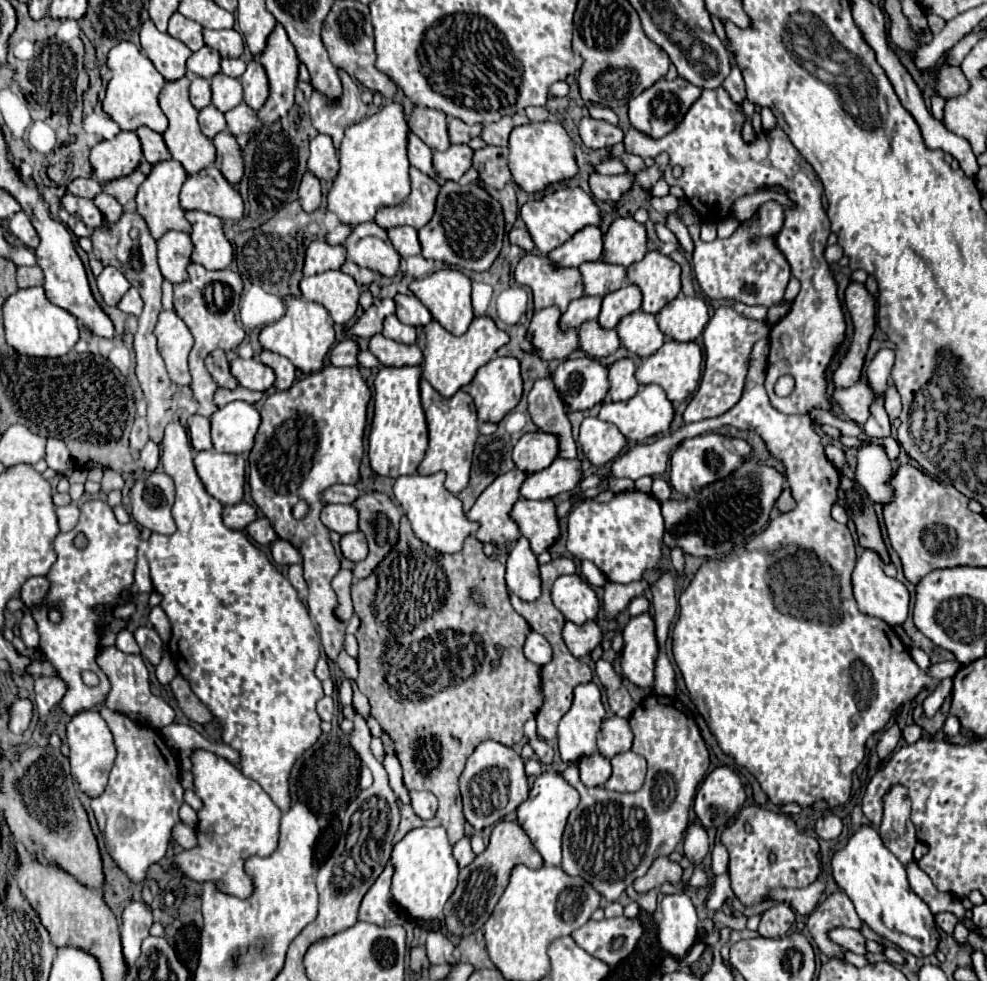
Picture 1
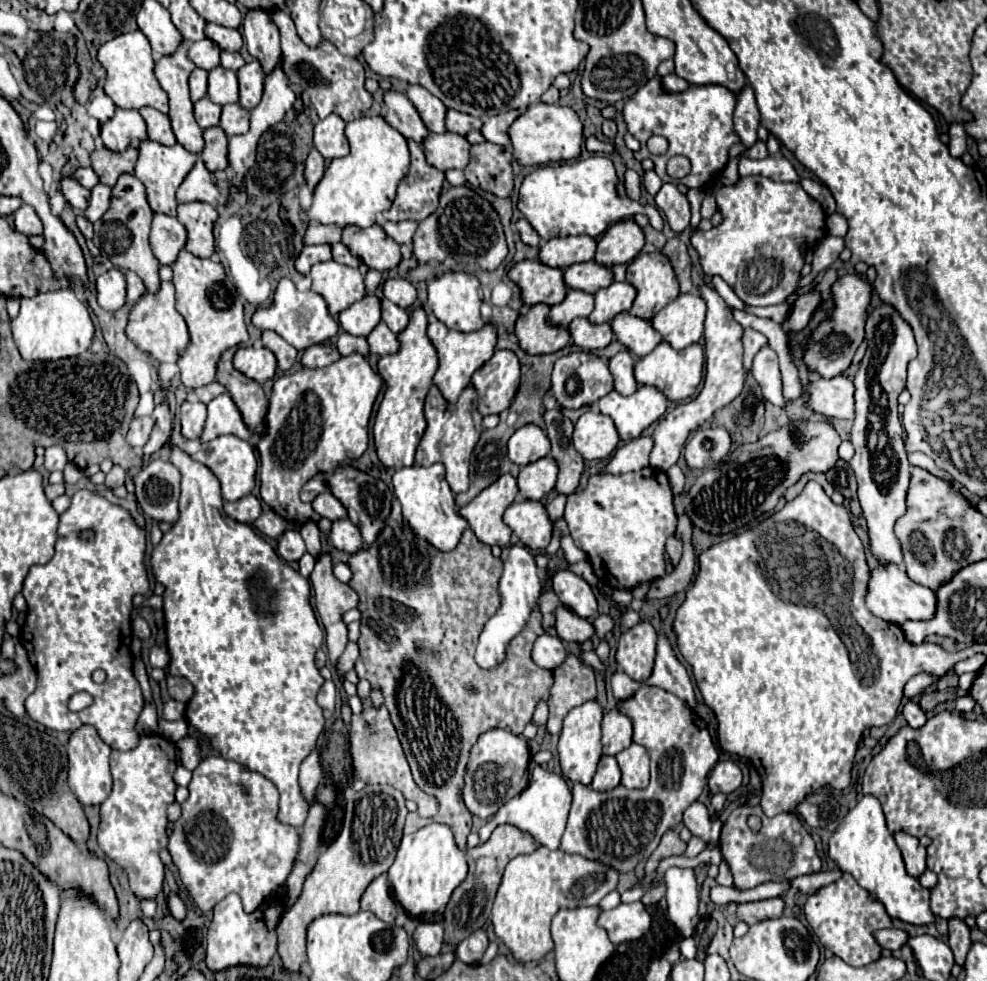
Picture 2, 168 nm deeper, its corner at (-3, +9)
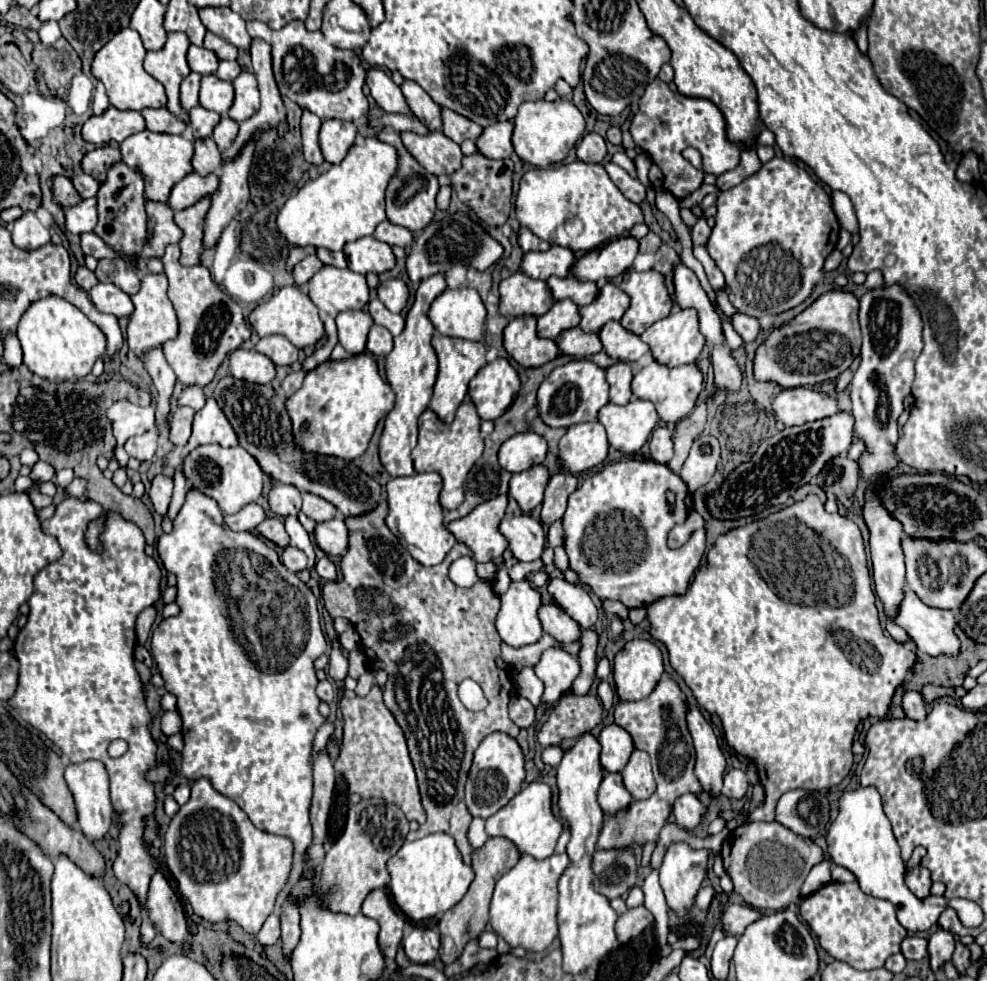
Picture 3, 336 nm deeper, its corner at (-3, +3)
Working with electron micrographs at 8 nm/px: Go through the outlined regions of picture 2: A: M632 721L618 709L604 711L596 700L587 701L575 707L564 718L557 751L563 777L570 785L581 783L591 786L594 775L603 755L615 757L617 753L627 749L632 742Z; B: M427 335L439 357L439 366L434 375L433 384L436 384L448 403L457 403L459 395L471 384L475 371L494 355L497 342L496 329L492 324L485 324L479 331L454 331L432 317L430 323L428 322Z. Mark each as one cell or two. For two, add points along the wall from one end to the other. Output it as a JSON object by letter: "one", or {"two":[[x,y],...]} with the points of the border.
{"A":{"two":[[604,711],[600,722],[600,742],[603,754]]},"B":"one"}

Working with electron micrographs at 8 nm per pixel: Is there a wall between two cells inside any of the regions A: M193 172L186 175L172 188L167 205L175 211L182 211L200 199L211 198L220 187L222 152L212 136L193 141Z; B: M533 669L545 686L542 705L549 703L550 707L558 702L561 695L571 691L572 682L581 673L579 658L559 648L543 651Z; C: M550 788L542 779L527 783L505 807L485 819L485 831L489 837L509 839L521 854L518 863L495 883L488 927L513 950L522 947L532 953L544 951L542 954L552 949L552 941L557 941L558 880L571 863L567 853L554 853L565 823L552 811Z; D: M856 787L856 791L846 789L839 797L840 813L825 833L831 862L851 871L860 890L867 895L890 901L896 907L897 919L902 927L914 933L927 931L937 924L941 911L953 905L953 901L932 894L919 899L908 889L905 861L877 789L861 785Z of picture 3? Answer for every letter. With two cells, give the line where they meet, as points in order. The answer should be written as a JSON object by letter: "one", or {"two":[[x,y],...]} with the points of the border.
{"A":{"two":[[193,172],[203,176],[211,172],[219,173]]},"B":"one","C":{"two":[[521,854],[531,854],[536,858],[544,858],[554,854]]},"D":"one"}

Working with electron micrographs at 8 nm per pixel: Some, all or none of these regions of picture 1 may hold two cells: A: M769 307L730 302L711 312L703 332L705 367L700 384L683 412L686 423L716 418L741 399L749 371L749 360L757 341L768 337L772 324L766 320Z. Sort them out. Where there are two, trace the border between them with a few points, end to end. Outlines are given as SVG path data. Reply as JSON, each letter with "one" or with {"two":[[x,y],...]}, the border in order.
{"A":{"two":[[731,302],[730,304],[742,315],[765,320]]}}

